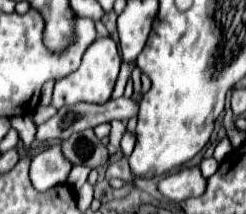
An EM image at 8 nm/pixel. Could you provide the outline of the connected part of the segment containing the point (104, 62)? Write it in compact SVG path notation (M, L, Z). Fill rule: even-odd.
M97 38L87 48L79 70L75 70L71 76L65 76L65 78L55 82L53 102L51 104L55 108L73 106L73 104L79 104L79 102L105 104L107 100L111 100L111 94L113 94L113 88L115 88L115 80L117 80L117 74L119 74L119 66L121 66L121 58L119 58L117 44L111 38Z

